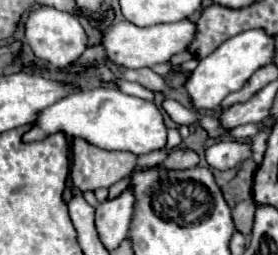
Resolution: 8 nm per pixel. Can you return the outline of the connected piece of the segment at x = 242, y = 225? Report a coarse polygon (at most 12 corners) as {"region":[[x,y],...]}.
{"region":[[241,201],[233,207],[235,229],[249,235],[253,229],[255,203]]}

